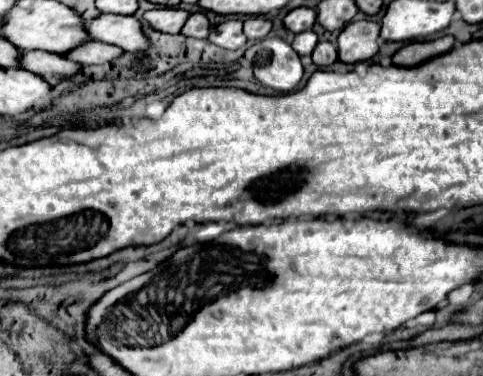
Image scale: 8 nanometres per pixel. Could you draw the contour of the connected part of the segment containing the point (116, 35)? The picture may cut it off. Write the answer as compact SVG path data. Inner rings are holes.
M98 15L86 21L84 31L88 39L116 45L122 51L140 51L148 47L140 21L130 15Z

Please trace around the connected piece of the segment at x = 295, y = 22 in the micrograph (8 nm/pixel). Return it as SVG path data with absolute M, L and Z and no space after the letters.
M296 7L296 9L292 9L292 11L282 19L282 23L284 23L284 27L290 29L292 33L308 31L308 29L312 29L312 25L314 25L314 9Z

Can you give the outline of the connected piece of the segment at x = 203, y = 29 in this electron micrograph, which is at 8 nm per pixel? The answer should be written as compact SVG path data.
M194 13L186 19L184 27L180 29L182 35L186 37L196 37L196 39L206 39L208 33L210 33L210 25L208 25L208 19L204 13Z

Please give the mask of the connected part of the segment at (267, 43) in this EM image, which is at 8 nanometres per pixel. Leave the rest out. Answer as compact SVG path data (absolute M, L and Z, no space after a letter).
M280 37L254 41L246 49L246 59L254 63L254 77L280 93L292 91L304 75L300 55Z

